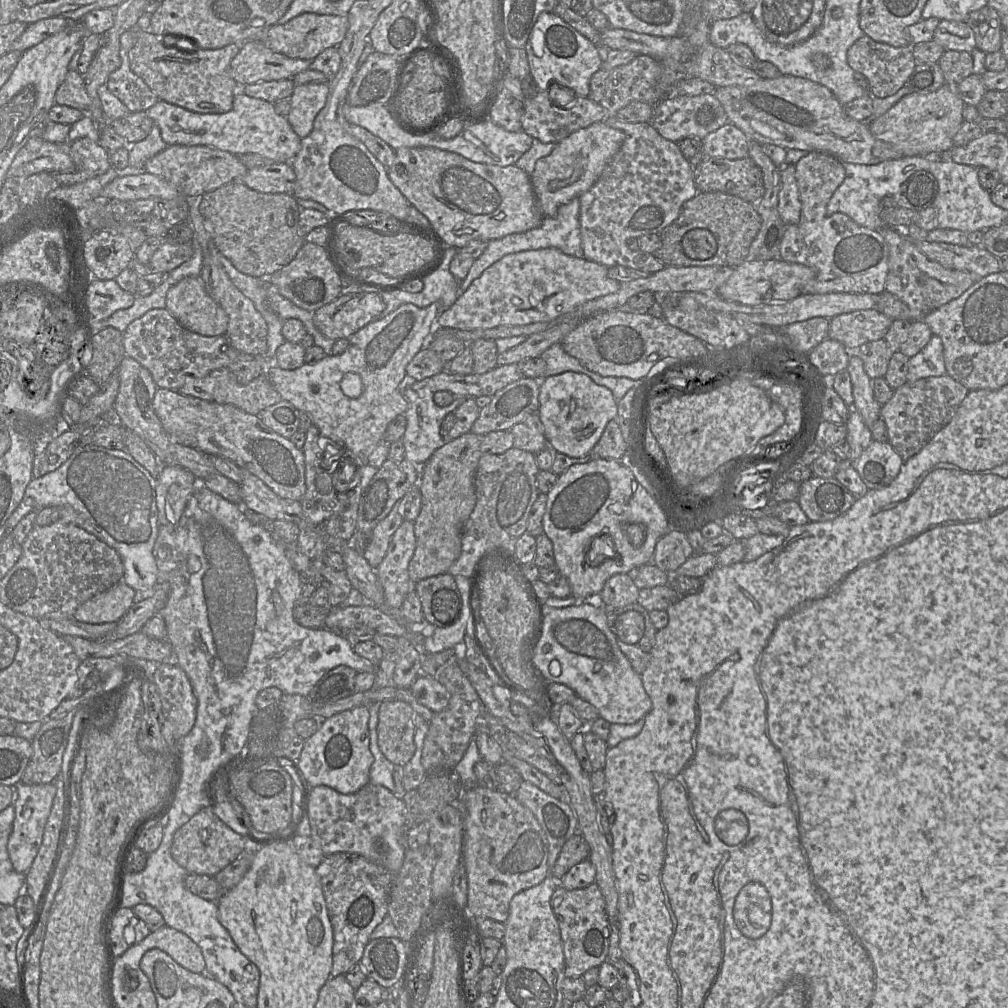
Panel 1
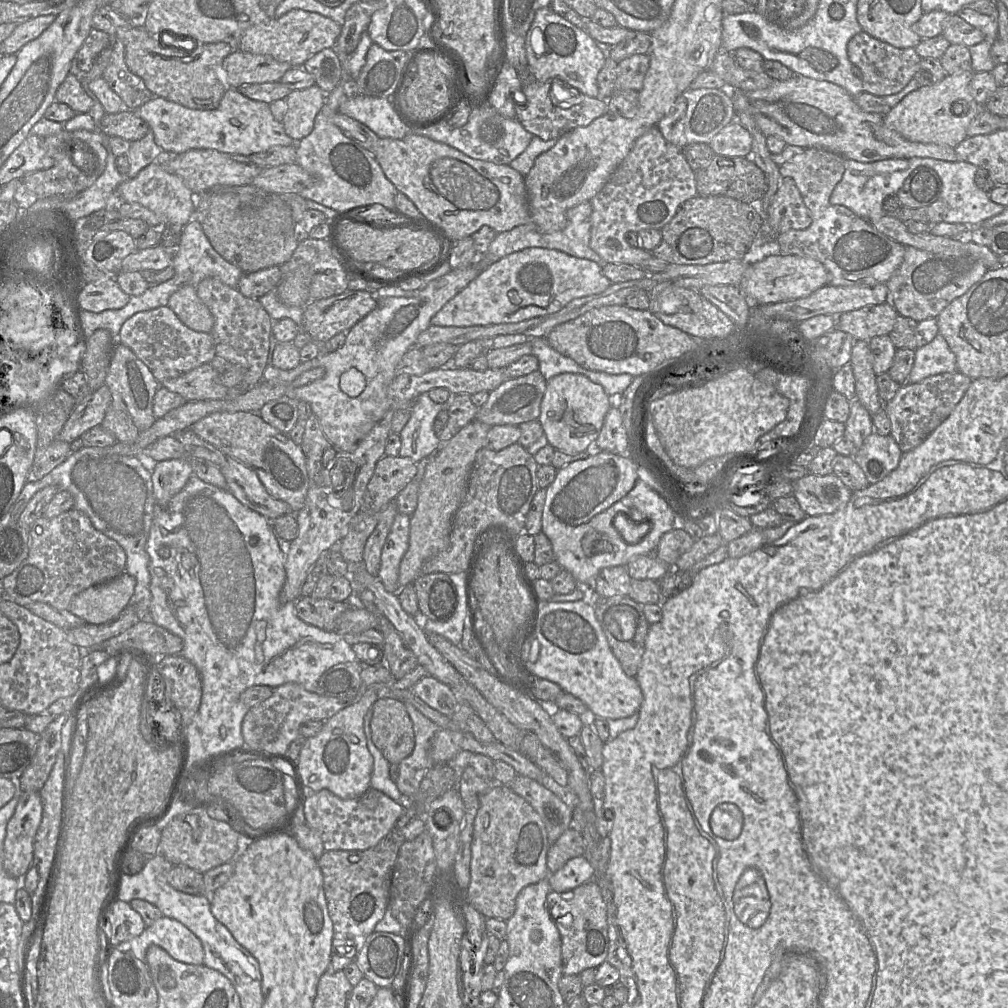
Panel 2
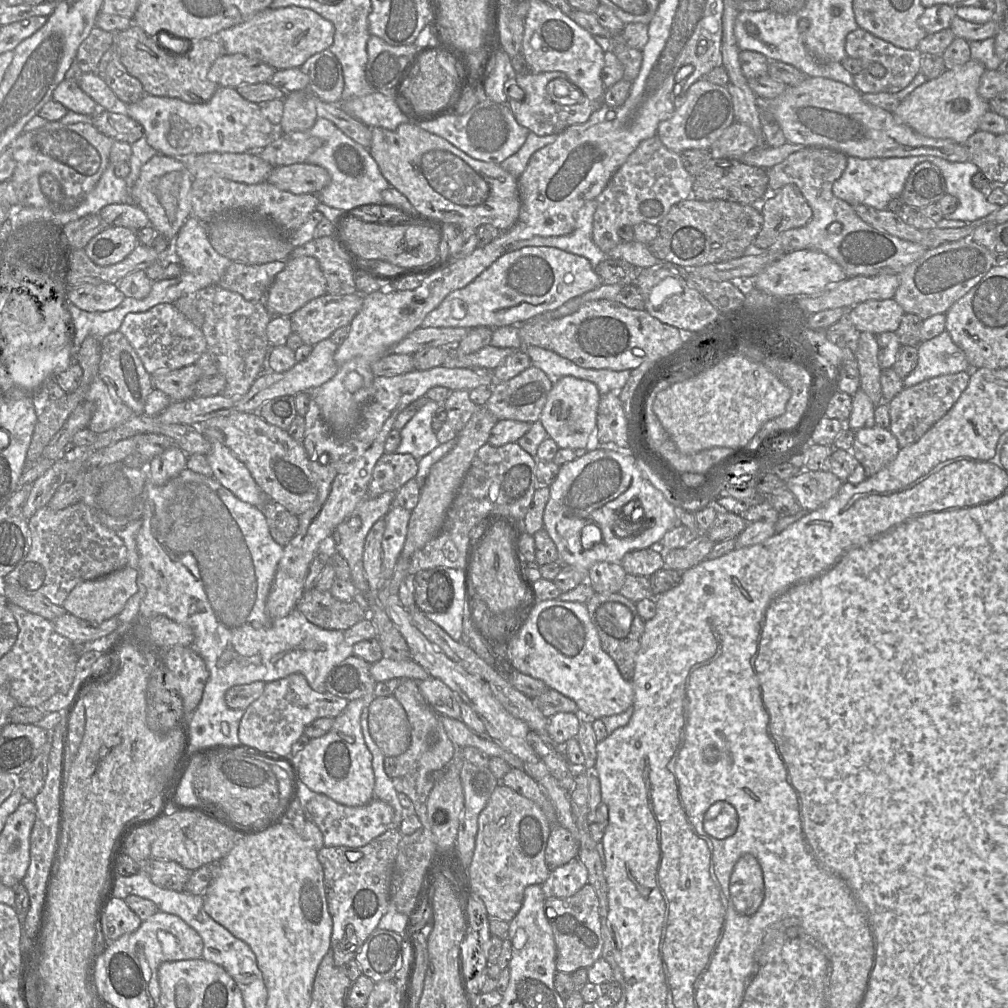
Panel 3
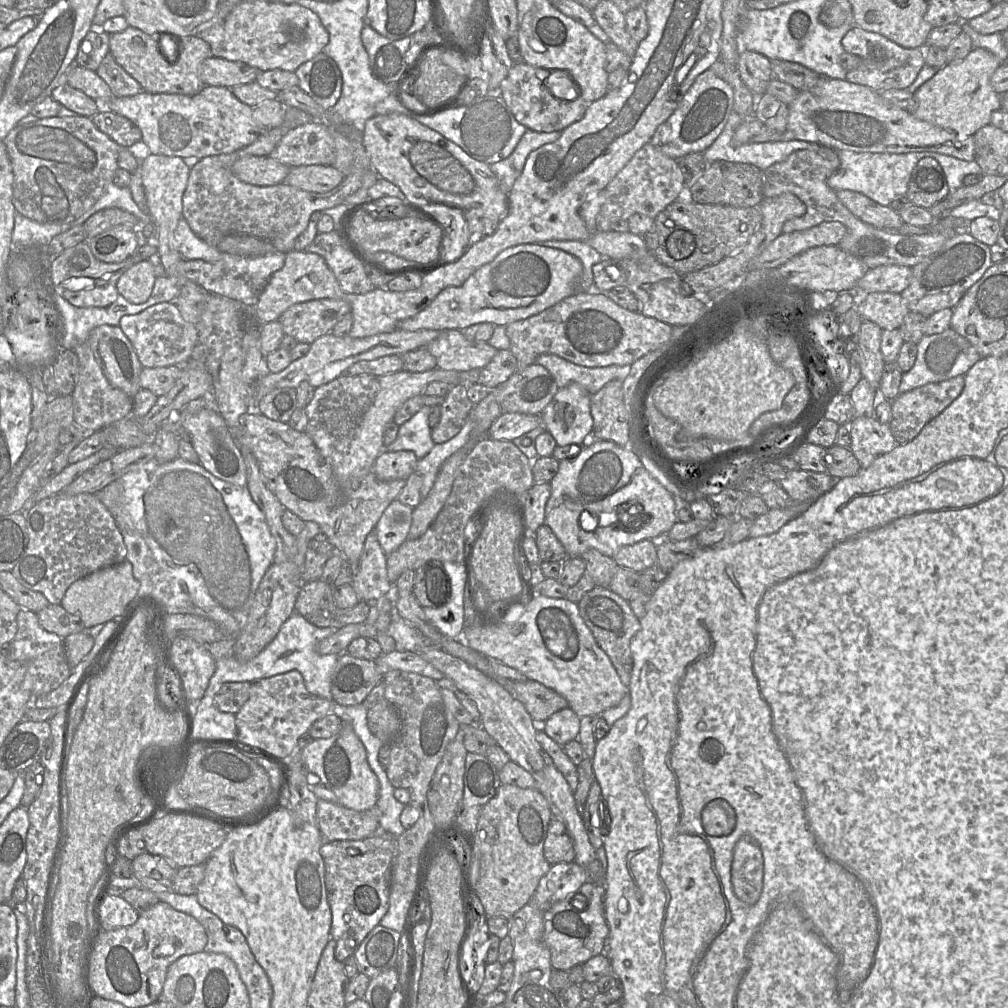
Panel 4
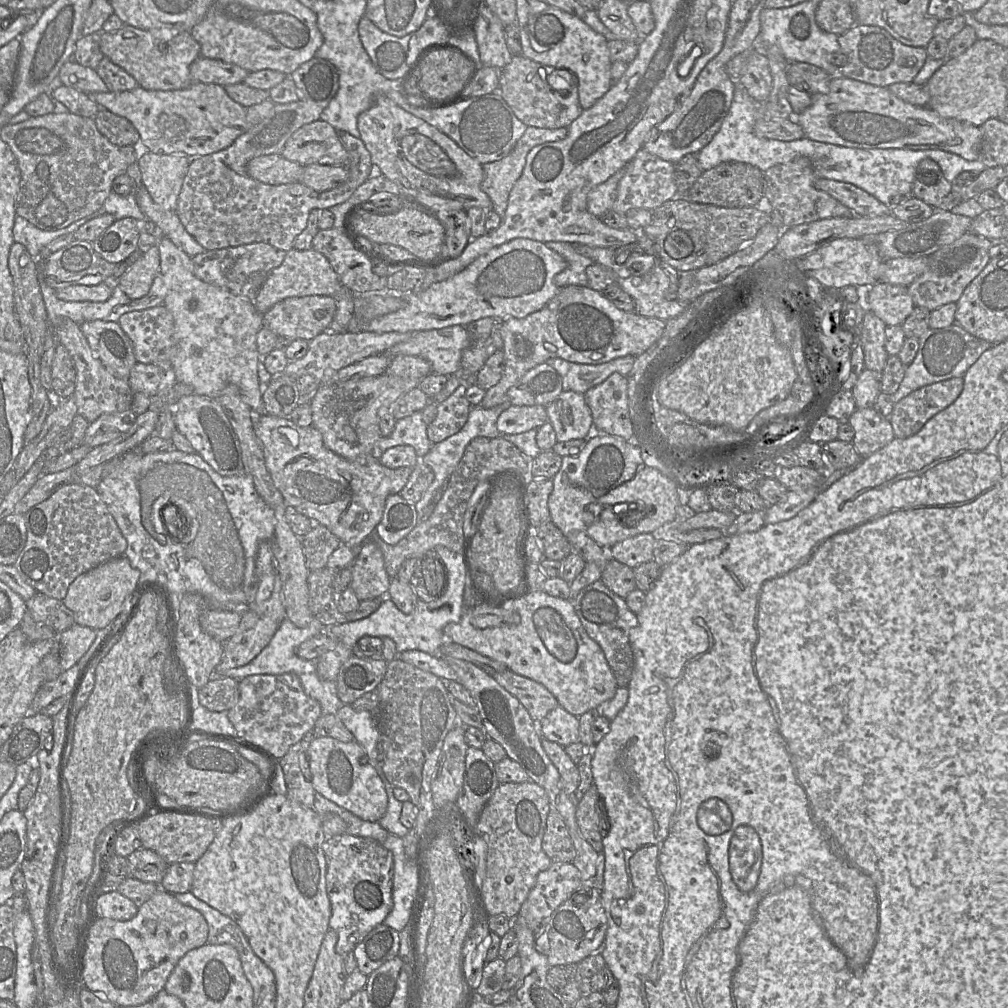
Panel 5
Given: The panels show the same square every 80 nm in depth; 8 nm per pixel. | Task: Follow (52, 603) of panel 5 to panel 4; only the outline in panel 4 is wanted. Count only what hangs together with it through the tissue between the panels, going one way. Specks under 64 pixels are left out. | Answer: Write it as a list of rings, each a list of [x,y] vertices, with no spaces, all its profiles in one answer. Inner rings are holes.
[[[51,604],[37,613],[40,625],[47,631],[65,638],[70,634],[88,632],[94,639],[99,634],[104,624],[86,628],[82,620],[67,612],[61,604]]]

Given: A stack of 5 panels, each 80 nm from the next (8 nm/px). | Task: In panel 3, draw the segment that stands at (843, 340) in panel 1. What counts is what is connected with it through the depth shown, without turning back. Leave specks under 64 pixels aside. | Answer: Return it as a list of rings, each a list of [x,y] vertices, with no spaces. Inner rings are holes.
[[[893,298],[868,300],[846,310],[845,319],[860,333],[879,335],[895,332],[904,314],[902,307]]]

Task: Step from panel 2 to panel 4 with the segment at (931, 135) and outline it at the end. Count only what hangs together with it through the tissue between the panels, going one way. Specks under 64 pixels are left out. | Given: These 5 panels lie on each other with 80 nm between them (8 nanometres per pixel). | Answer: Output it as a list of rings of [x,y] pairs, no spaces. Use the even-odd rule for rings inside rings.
[[[973,48],[962,60],[947,63],[913,93],[915,108],[911,113],[949,132],[959,139],[973,136],[990,123],[991,114],[1000,109],[1000,95],[993,89],[990,79],[1001,61],[984,48]]]

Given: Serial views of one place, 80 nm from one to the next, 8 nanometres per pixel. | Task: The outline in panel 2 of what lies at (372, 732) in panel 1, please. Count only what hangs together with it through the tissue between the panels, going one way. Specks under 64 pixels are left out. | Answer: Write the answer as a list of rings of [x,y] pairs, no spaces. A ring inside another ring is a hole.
[[[372,708],[364,716],[364,732],[367,739],[367,748],[373,756],[373,770],[371,774],[370,786],[386,794],[388,797],[400,804],[401,792],[395,782],[390,779],[390,763],[384,758],[380,750],[372,741],[370,721],[372,718]]]

